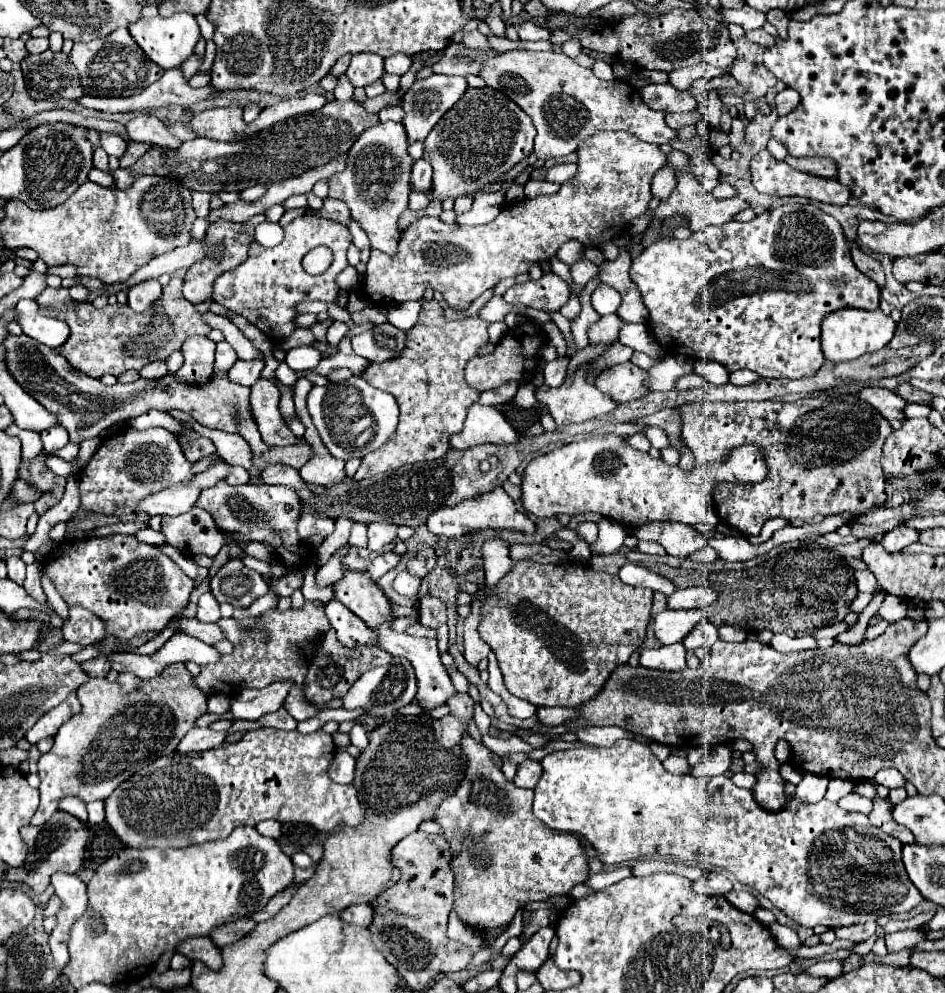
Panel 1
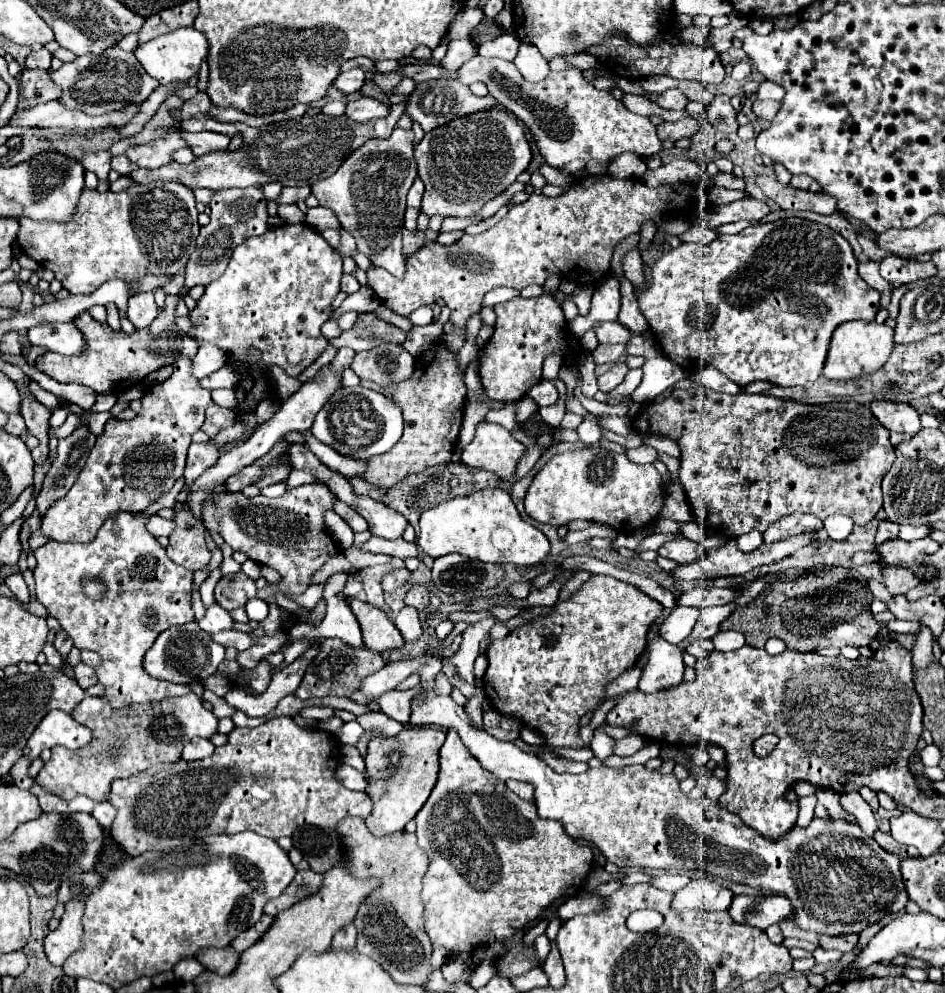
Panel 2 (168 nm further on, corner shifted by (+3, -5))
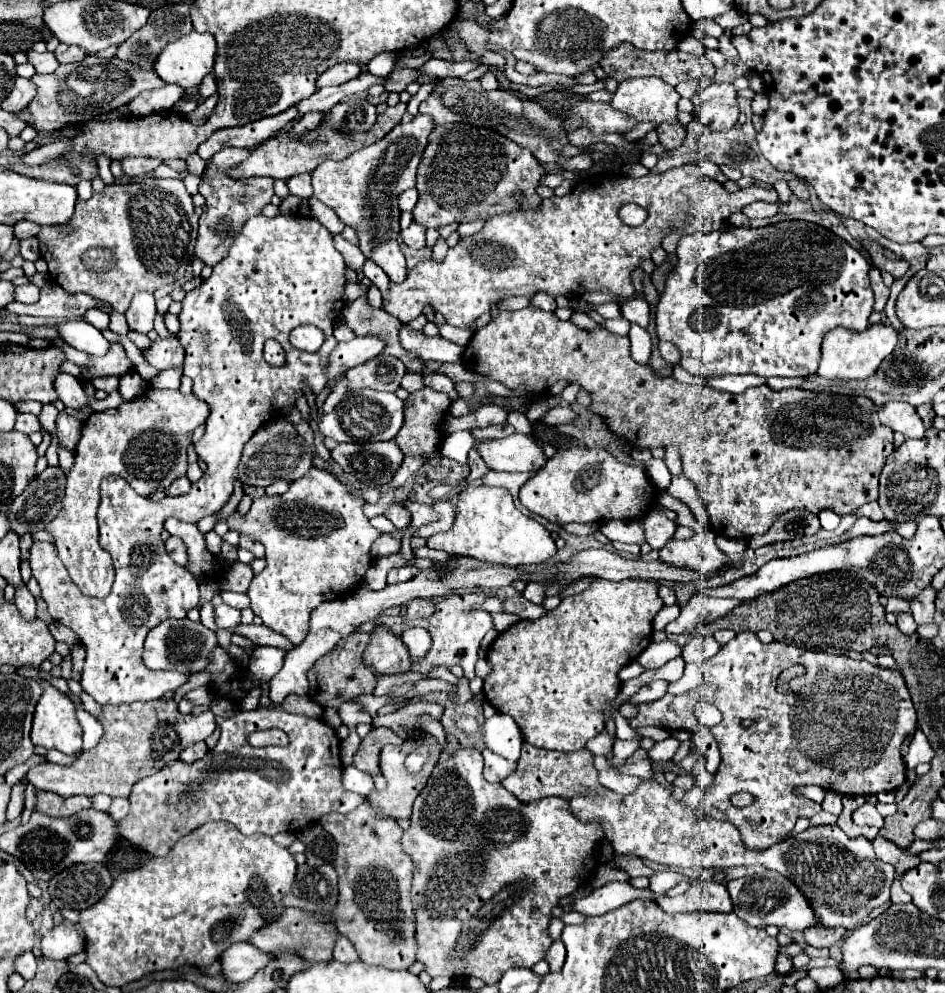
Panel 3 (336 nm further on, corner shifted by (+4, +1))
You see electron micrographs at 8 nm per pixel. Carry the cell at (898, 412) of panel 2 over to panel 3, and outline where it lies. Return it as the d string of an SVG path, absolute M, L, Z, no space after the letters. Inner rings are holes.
M888 403L878 413L880 413L882 425L890 427L892 431L902 433L904 437L922 439L922 435L926 433L922 419L918 417L916 409L908 403Z

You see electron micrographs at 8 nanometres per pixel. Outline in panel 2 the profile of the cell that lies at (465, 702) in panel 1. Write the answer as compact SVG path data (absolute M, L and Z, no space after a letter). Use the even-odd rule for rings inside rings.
M455 729L447 731L447 741L441 747L439 781L415 821L417 843L431 857L431 865L423 877L423 901L427 935L433 947L447 947L453 959L469 967L479 965L481 959L491 959L503 977L513 977L537 967L533 951L521 945L523 927L541 915L555 899L573 895L575 889L583 887L594 864L591 849L567 837L557 821L537 817L531 801L517 797L503 781L479 765ZM497 943L501 943L501 949L495 949Z

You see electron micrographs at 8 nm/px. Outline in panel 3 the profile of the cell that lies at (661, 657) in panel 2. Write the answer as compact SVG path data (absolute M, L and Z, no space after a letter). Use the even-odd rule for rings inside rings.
M650 681L648 685L640 687L640 689L638 689L638 693L636 693L636 695L632 695L632 699L630 699L628 703L632 703L632 705L652 703L652 701L656 701L656 699L660 699L660 697L664 697L664 695L666 695L666 687L668 687L668 683L666 683L666 681Z

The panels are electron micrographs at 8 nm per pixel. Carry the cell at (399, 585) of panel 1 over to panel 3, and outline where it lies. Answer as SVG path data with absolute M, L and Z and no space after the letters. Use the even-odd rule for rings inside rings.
M416 627L416 629L406 629L404 635L402 635L402 641L404 641L404 645L408 647L408 653L410 653L412 661L422 659L422 657L430 651L430 647L432 647L430 633L428 633L426 629L420 629L420 627Z

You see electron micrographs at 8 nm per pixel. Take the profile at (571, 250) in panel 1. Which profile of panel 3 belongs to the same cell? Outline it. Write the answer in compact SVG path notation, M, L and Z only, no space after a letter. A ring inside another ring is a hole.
M540 293L540 295L530 299L530 307L542 309L542 311L554 311L556 309L556 301L554 301L554 297L550 297L546 293Z

